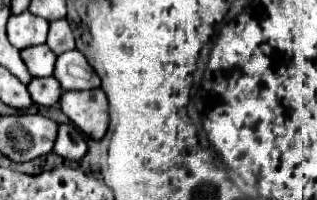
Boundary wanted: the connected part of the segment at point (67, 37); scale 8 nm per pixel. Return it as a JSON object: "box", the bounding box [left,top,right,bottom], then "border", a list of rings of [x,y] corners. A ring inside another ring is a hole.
{"box":[48,20,74,56],"border":[[[58,20],[58,22],[50,22],[50,32],[48,32],[48,42],[50,50],[60,56],[68,50],[74,50],[74,36],[72,30],[68,26],[66,20]]]}

